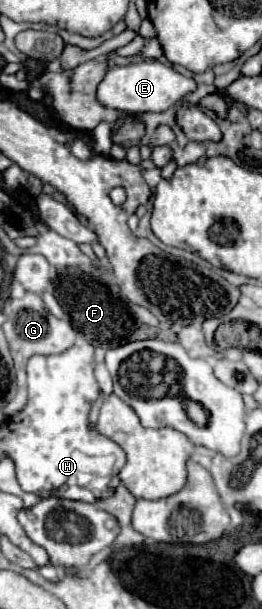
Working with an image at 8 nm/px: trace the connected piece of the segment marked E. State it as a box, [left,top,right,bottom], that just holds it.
[96,59,196,115]

